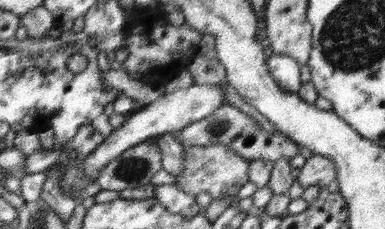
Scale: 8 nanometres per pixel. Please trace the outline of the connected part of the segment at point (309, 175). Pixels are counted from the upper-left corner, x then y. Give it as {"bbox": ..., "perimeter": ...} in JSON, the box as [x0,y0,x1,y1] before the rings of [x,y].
{"bbox":[297,154,337,189],"perimeter":[[[312,154],[302,165],[297,181],[304,187],[316,185],[321,189],[337,179],[336,163],[324,155]]]}

